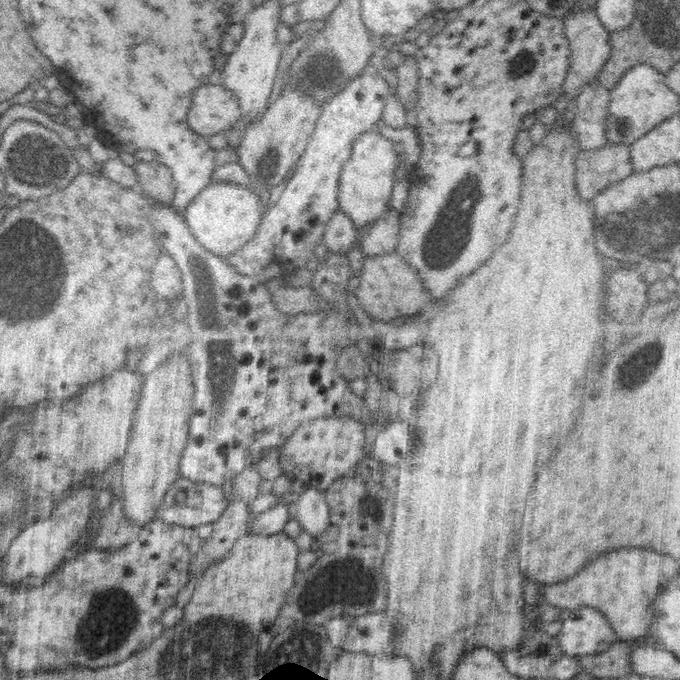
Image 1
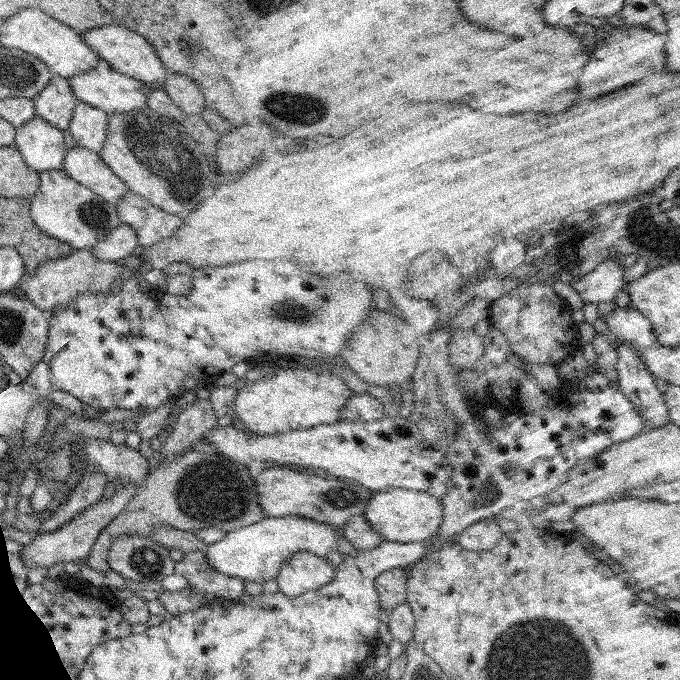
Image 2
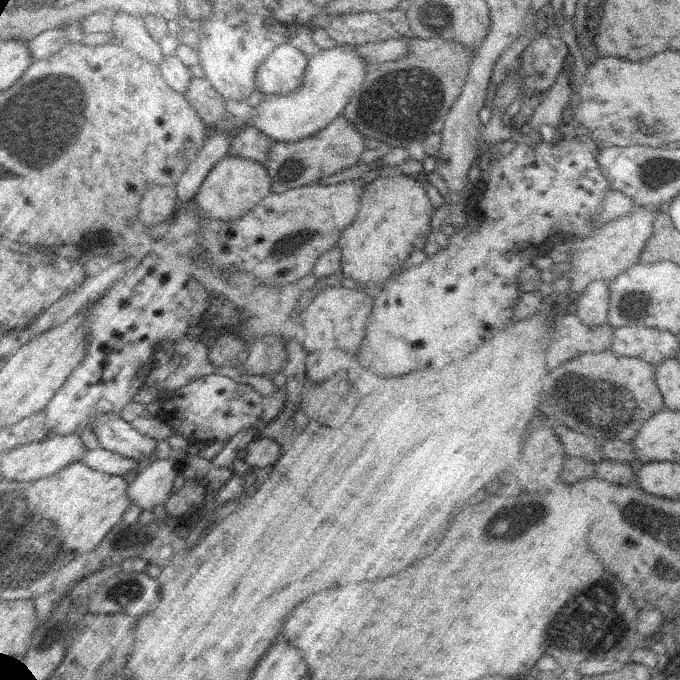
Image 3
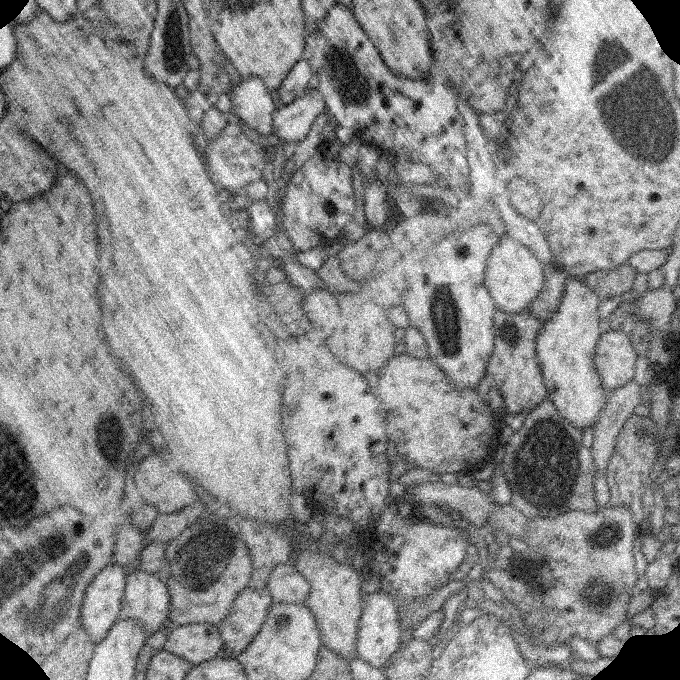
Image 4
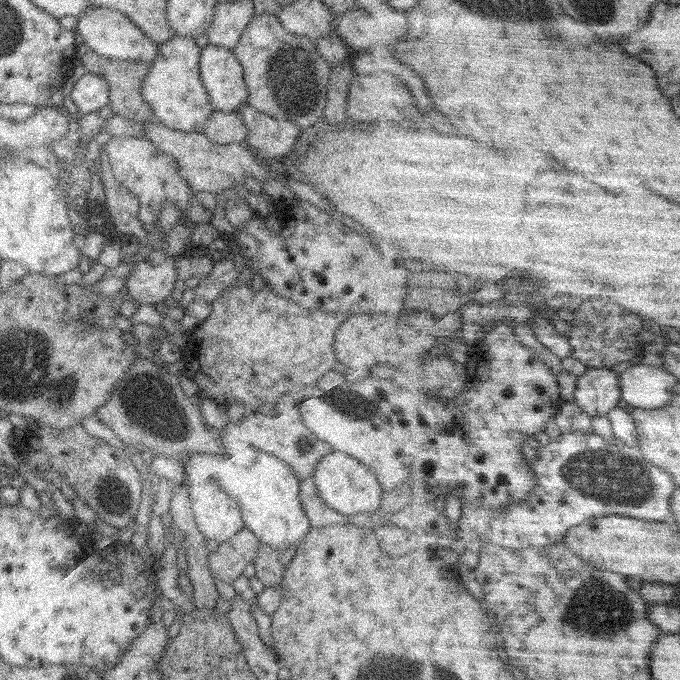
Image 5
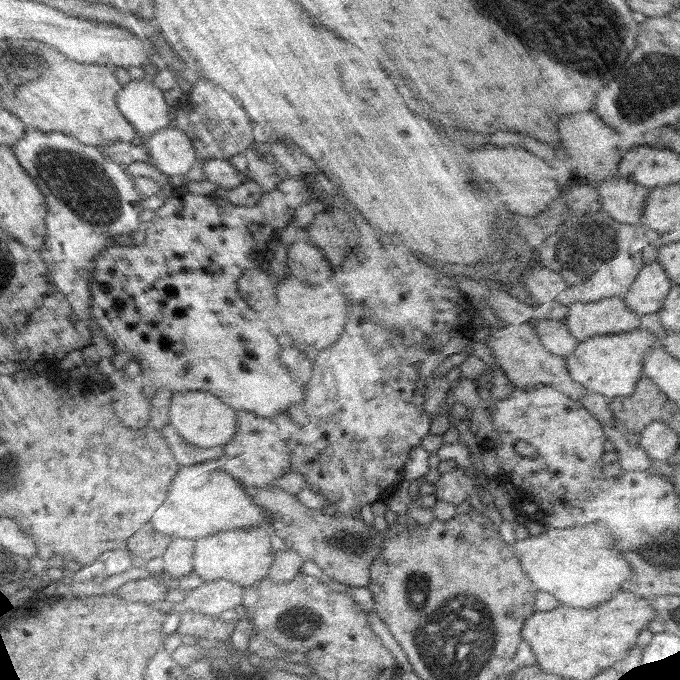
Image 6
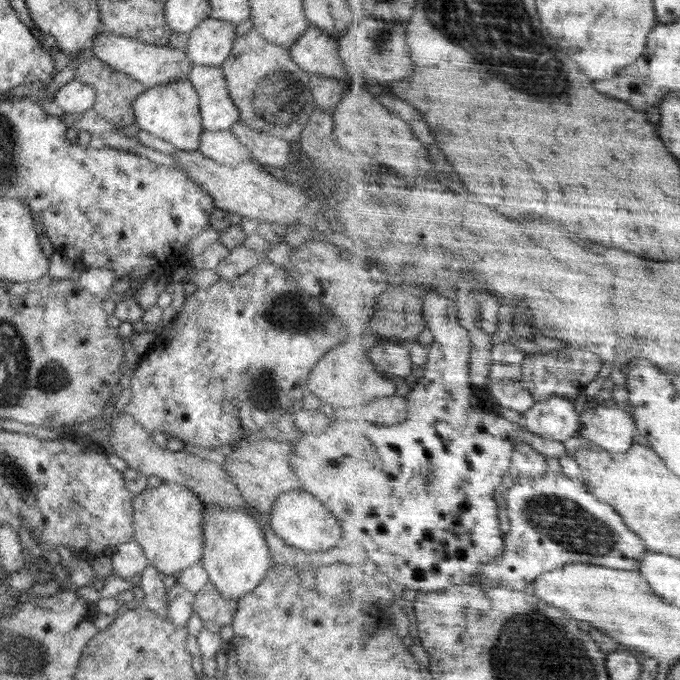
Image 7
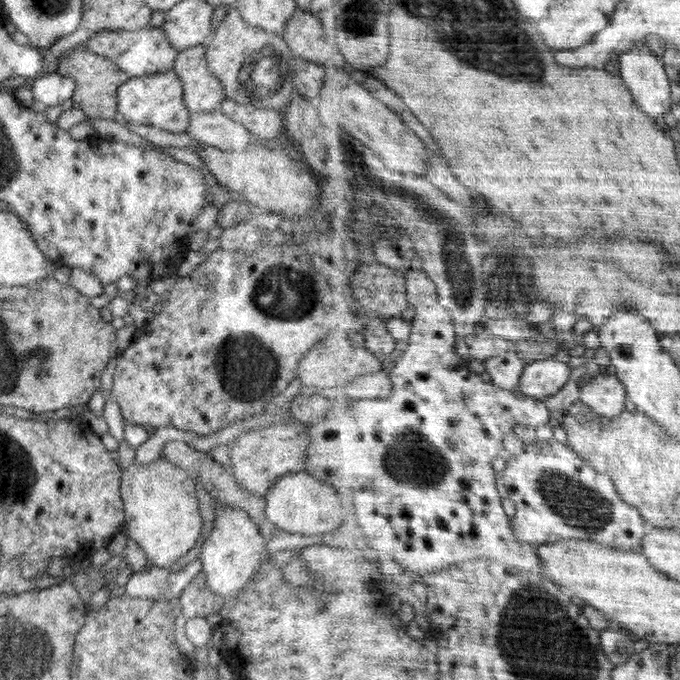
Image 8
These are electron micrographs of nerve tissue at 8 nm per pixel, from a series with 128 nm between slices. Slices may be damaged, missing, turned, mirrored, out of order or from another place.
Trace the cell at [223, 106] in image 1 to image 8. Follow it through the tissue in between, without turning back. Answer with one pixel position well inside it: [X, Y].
[161, 512]

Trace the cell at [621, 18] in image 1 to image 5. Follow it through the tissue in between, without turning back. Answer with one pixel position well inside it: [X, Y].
[91, 93]

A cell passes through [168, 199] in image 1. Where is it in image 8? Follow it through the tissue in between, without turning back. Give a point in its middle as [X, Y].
[196, 600]

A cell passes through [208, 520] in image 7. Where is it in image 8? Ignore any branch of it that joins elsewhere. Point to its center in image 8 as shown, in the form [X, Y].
[234, 550]

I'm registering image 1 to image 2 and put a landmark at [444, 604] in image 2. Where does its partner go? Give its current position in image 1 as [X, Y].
[111, 221]

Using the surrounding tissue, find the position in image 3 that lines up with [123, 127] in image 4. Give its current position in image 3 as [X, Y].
[204, 612]

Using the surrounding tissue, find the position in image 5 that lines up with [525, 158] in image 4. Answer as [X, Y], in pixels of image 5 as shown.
[420, 564]

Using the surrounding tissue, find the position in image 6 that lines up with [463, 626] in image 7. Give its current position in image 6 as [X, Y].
[30, 316]

